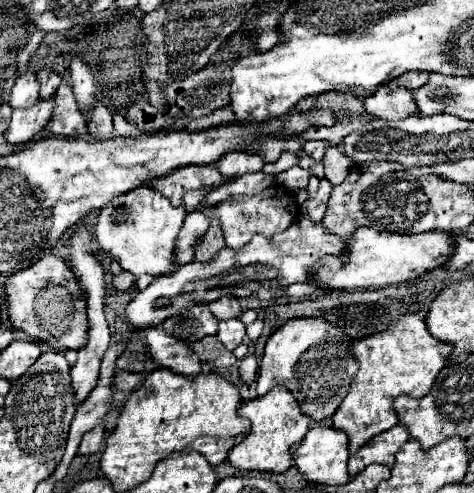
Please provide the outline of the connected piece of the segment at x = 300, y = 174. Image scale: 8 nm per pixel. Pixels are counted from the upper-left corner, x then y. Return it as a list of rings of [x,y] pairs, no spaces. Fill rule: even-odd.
[[[292,167],[280,175],[276,175],[276,183],[286,187],[286,189],[306,189],[310,181],[310,171],[302,169],[302,167]]]

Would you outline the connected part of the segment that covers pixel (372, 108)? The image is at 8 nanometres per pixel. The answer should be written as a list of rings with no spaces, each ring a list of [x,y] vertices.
[[[384,85],[364,101],[364,107],[370,115],[386,121],[400,121],[412,115],[420,115],[416,99],[404,87],[388,89],[388,85]]]

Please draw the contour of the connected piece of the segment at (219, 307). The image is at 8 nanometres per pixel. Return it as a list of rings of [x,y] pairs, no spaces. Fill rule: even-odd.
[[[228,295],[220,297],[214,303],[216,303],[216,307],[212,311],[214,311],[214,317],[218,317],[220,321],[237,318],[242,311],[239,300]]]

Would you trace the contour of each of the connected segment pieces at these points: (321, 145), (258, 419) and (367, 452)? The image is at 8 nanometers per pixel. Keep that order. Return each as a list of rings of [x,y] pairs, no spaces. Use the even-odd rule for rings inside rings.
[[[304,141],[304,153],[316,161],[322,161],[328,145],[330,145],[328,141]]]
[[[278,385],[264,397],[244,401],[238,409],[238,415],[250,419],[252,431],[240,445],[236,445],[230,451],[228,455],[230,465],[238,471],[262,471],[262,473],[284,473],[286,469],[290,469],[292,467],[290,445],[302,441],[310,427],[310,417],[304,417],[292,393],[288,393],[288,389]]]
[[[394,425],[390,431],[384,431],[376,437],[372,437],[372,441],[368,441],[368,445],[360,447],[354,455],[350,455],[350,461],[348,461],[350,477],[356,477],[360,471],[364,471],[372,463],[382,463],[386,467],[392,467],[396,451],[408,439],[410,439],[408,429],[404,429],[404,425]]]

